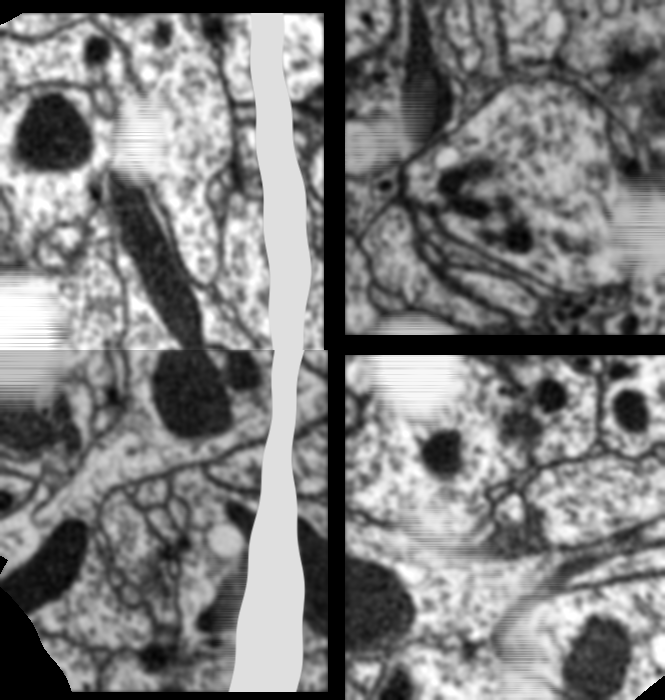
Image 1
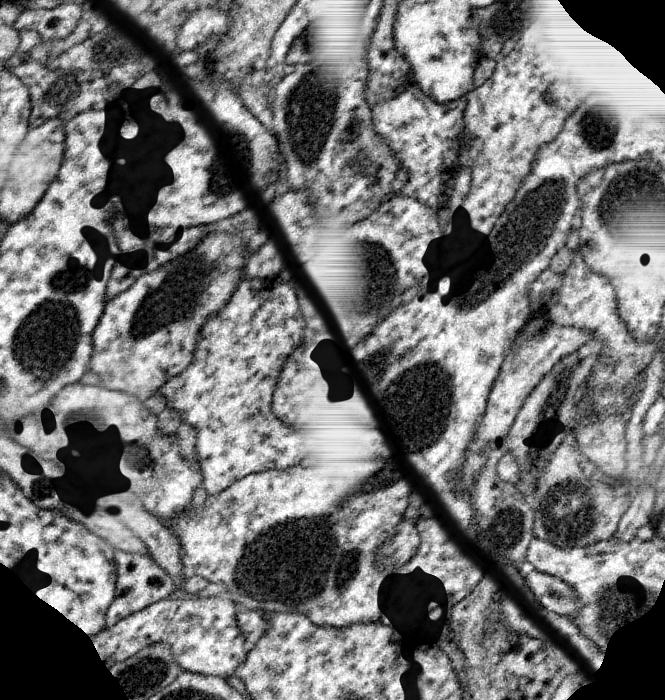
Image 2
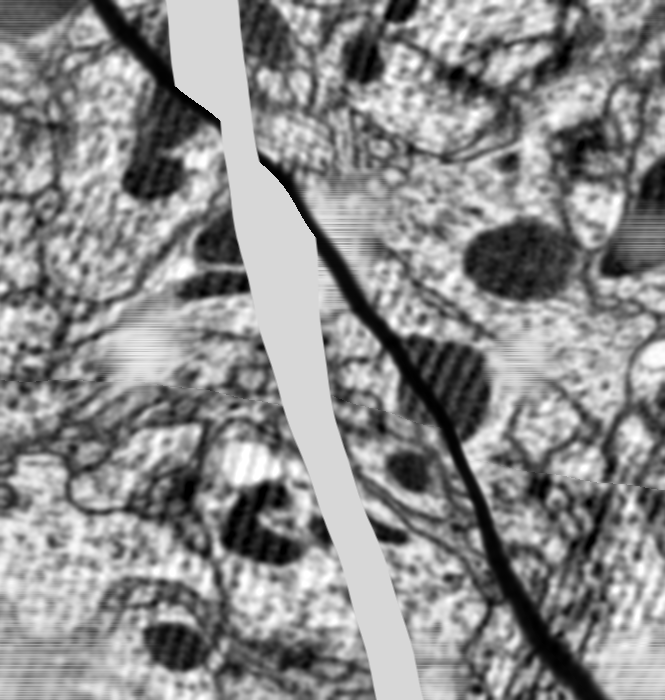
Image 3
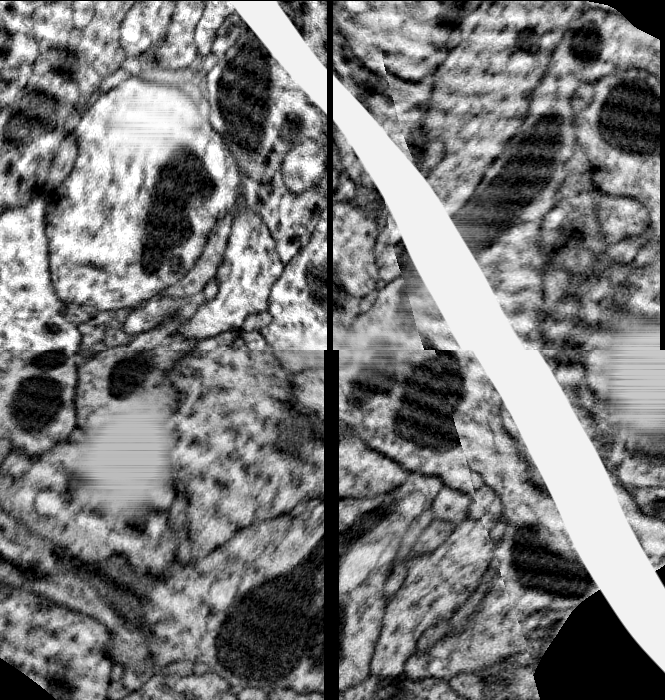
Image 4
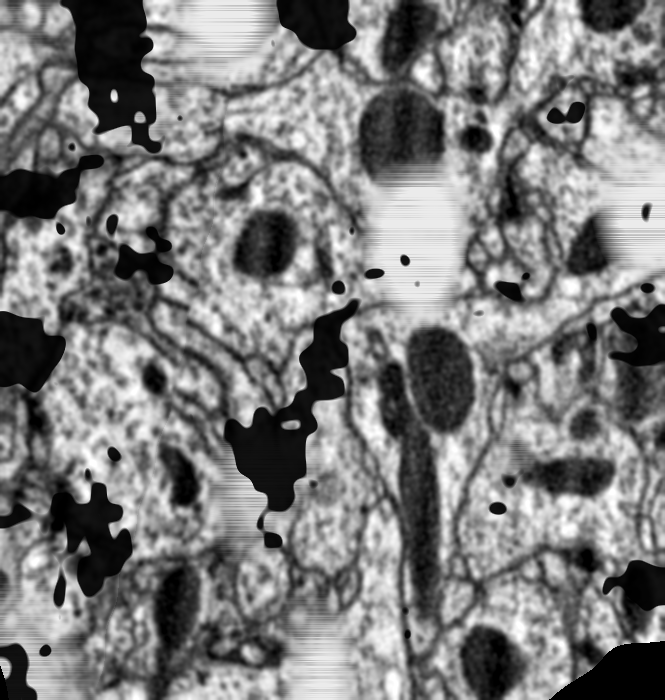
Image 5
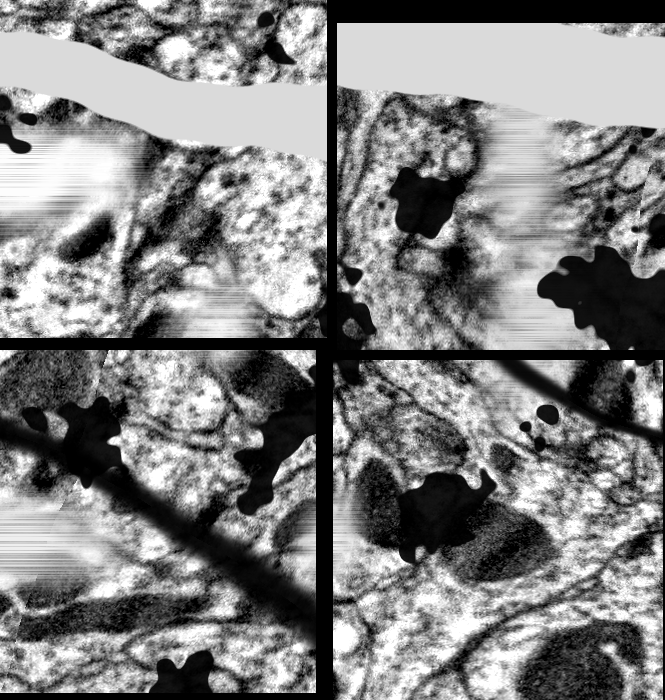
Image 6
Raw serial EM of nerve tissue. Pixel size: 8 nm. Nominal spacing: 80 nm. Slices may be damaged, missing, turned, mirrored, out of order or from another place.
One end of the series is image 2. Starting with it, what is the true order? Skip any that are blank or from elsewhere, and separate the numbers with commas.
2, 4, 1, 5, 6, 3

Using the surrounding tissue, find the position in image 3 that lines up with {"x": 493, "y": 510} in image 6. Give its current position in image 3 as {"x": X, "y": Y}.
{"x": 524, "y": 225}

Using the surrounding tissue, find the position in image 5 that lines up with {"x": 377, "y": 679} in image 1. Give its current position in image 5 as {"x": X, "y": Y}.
{"x": 414, "y": 58}

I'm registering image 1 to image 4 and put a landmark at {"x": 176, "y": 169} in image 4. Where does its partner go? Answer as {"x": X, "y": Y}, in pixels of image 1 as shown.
{"x": 491, "y": 161}

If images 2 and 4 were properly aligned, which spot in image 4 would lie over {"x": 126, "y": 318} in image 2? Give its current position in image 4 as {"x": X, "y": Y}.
{"x": 107, "y": 380}

